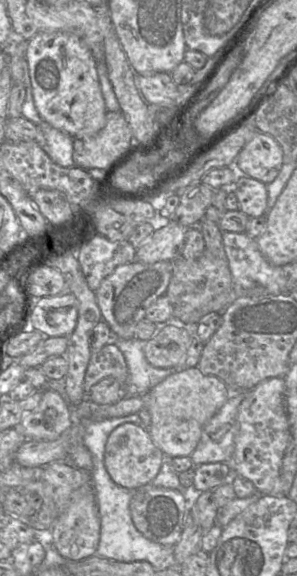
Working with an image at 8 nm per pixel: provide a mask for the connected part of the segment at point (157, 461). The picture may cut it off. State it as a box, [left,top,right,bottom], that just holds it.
[104,423,166,490]

